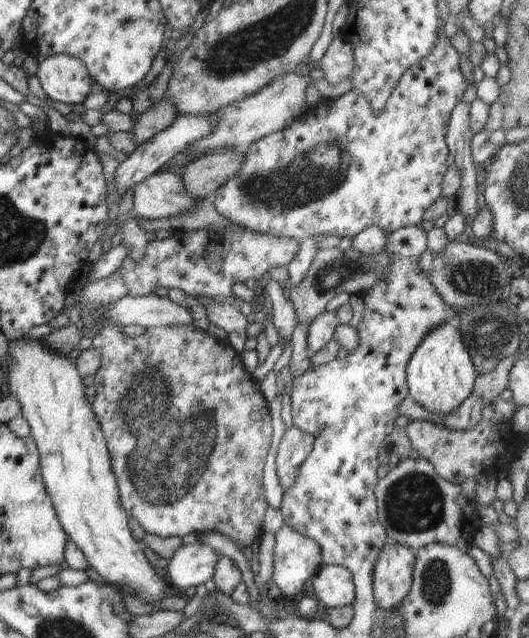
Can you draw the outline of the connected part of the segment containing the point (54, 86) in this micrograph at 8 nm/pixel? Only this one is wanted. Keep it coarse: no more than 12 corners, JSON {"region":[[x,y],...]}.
{"region":[[46,56],[36,76],[51,100],[83,104],[93,81],[80,59]]}

